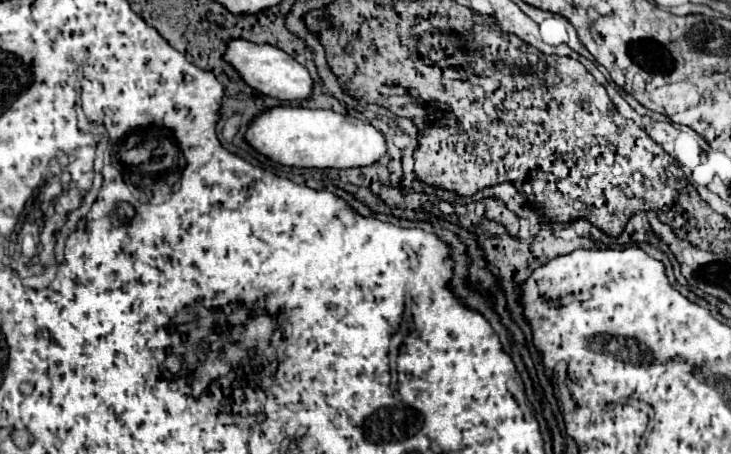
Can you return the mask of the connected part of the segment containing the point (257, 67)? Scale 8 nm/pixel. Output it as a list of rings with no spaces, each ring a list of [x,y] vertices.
[[[230,39],[226,45],[224,59],[230,65],[234,65],[234,69],[240,73],[246,85],[264,95],[276,97],[280,101],[294,101],[294,99],[308,99],[312,93],[312,77],[308,75],[306,67],[300,65],[294,57],[290,57],[282,49],[272,47],[268,43],[258,45],[246,39]]]

